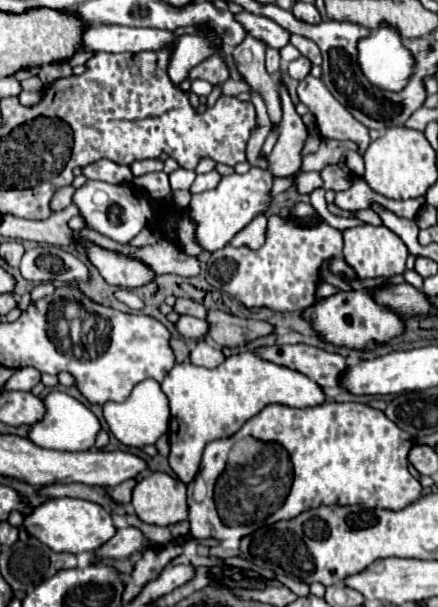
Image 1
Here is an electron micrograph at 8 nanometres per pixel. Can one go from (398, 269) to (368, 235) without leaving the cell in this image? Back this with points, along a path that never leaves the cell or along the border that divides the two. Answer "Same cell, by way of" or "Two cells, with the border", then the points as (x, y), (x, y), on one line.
Same cell, by way of (387, 250)

